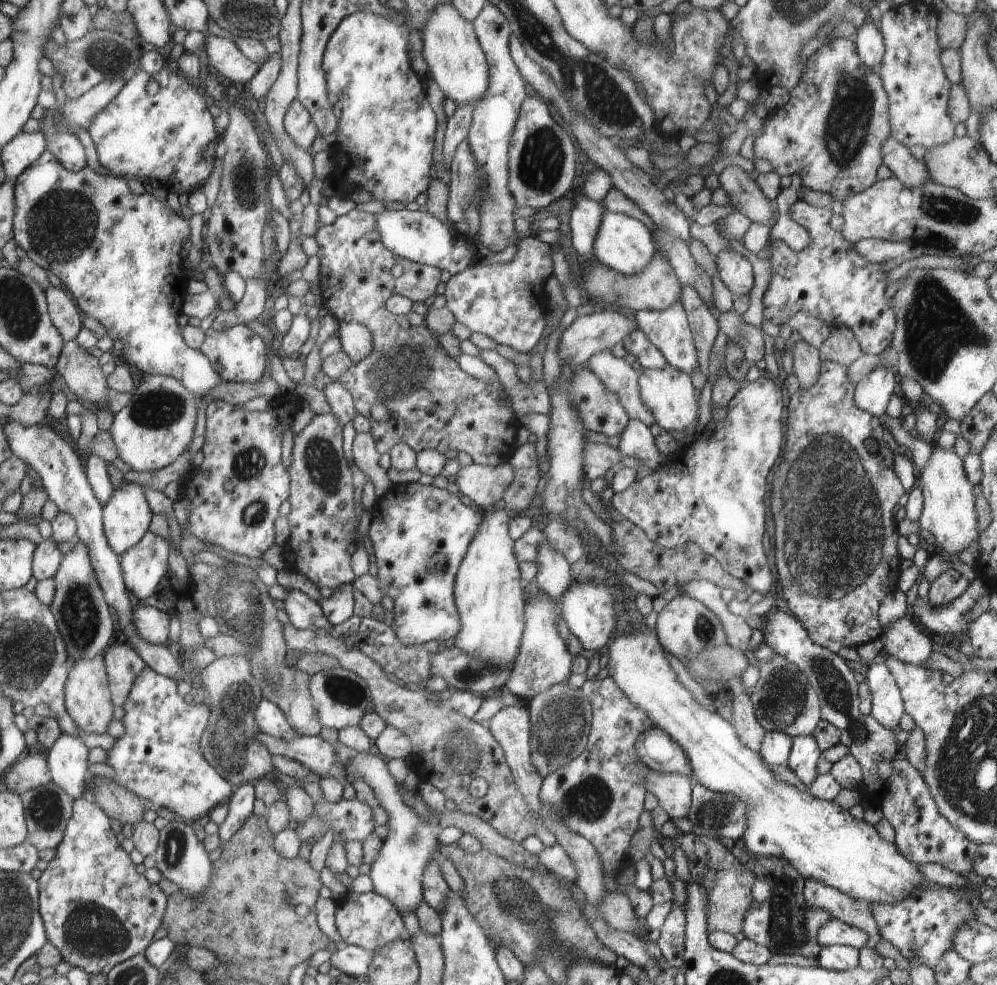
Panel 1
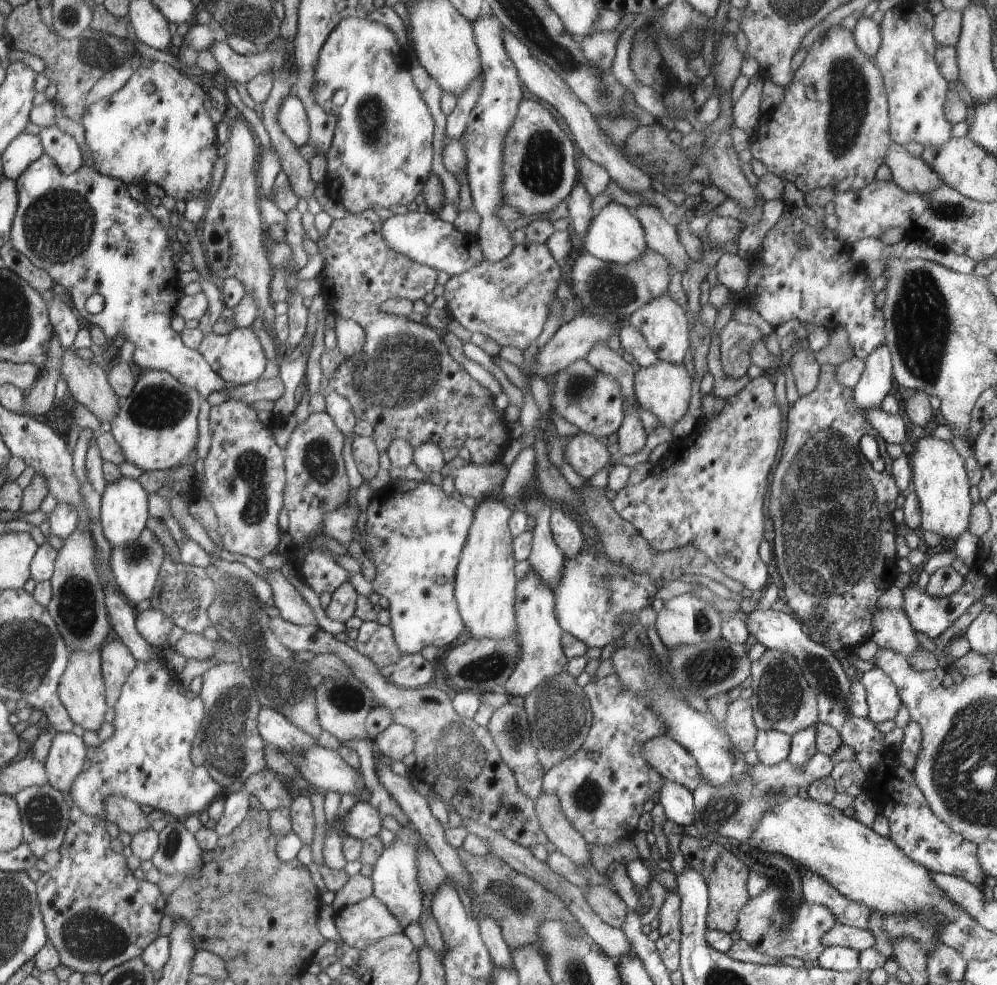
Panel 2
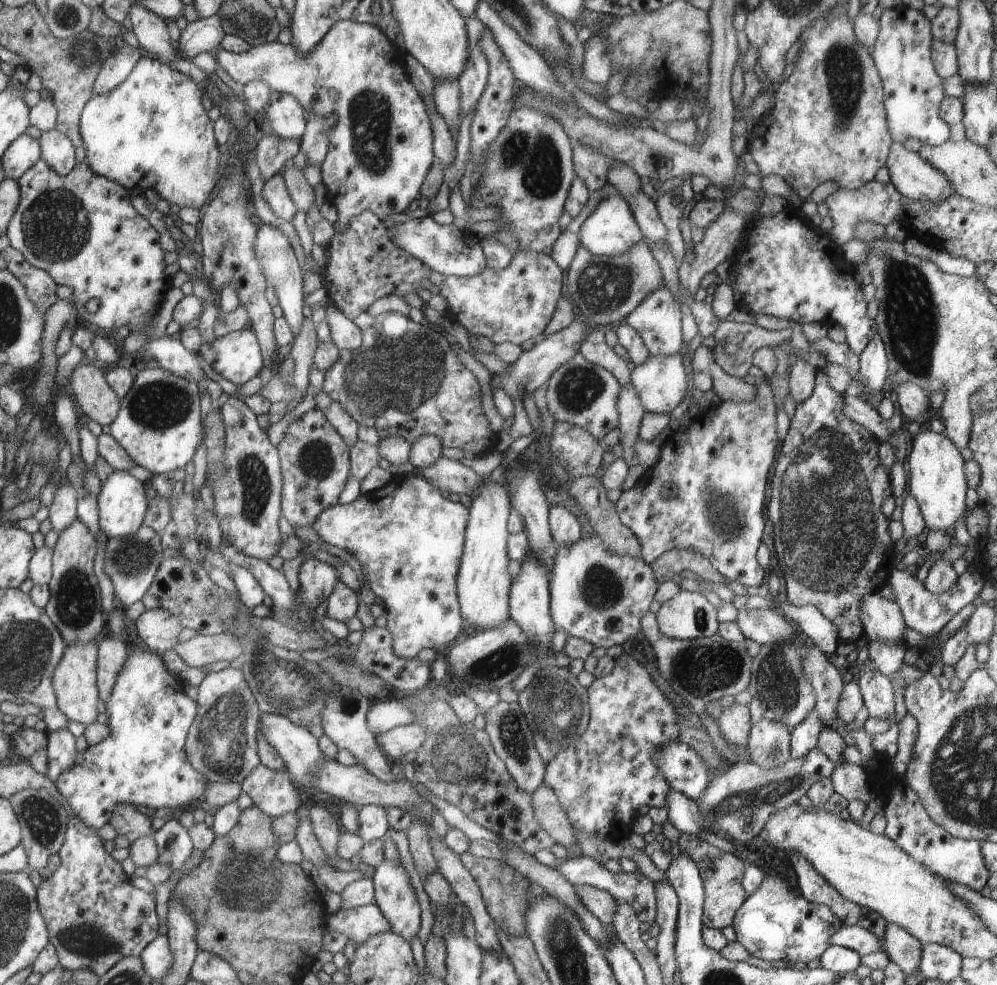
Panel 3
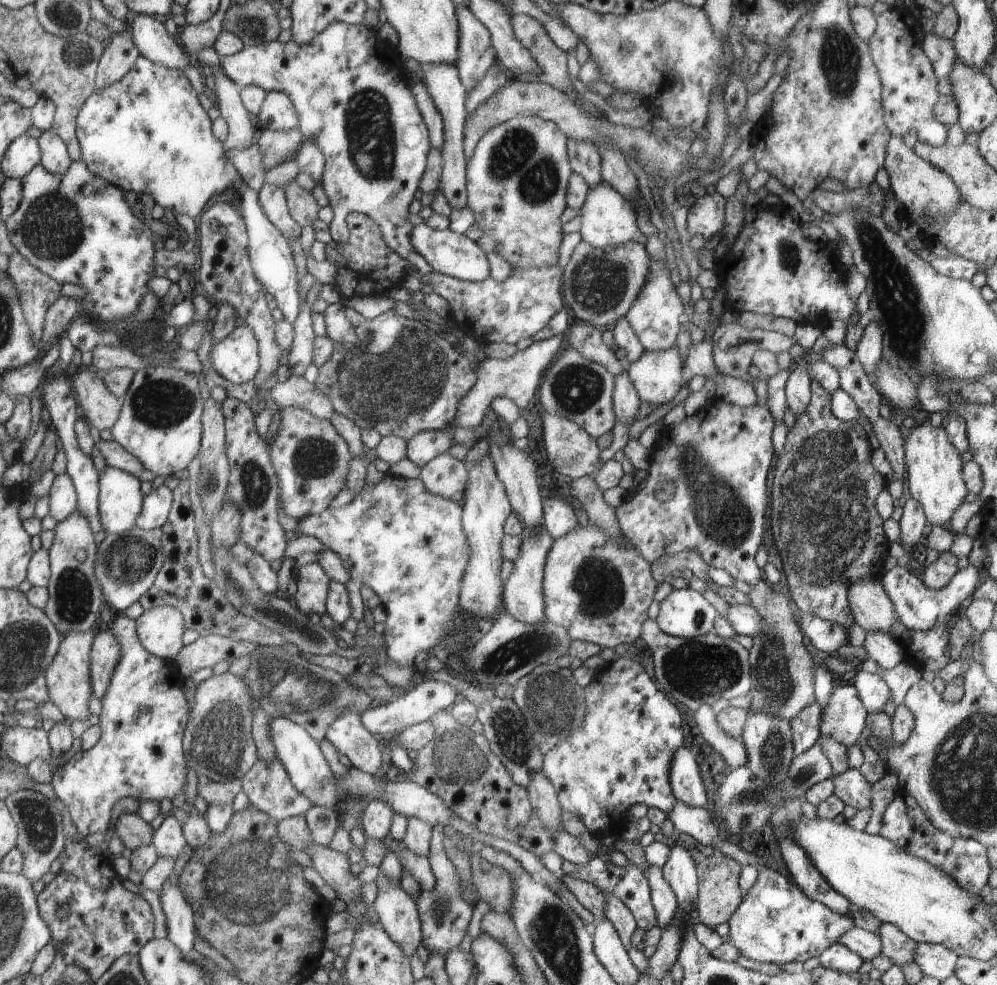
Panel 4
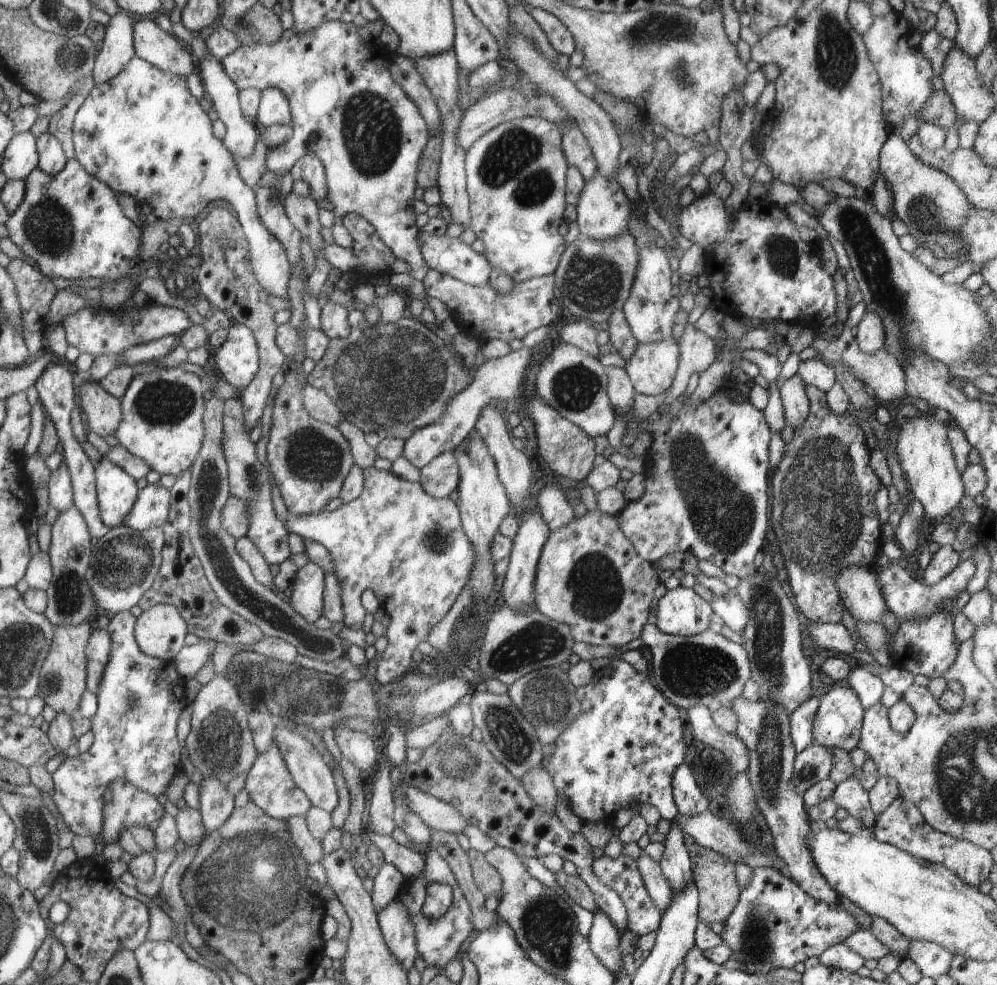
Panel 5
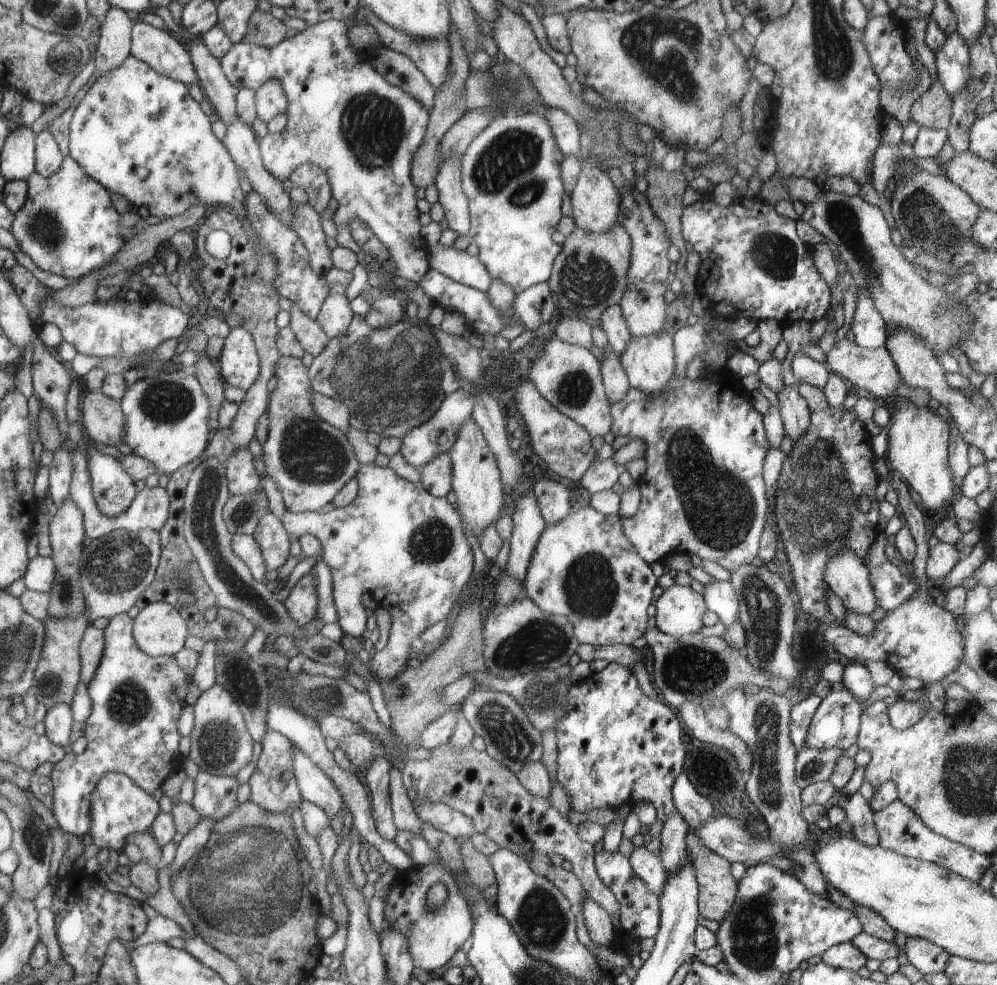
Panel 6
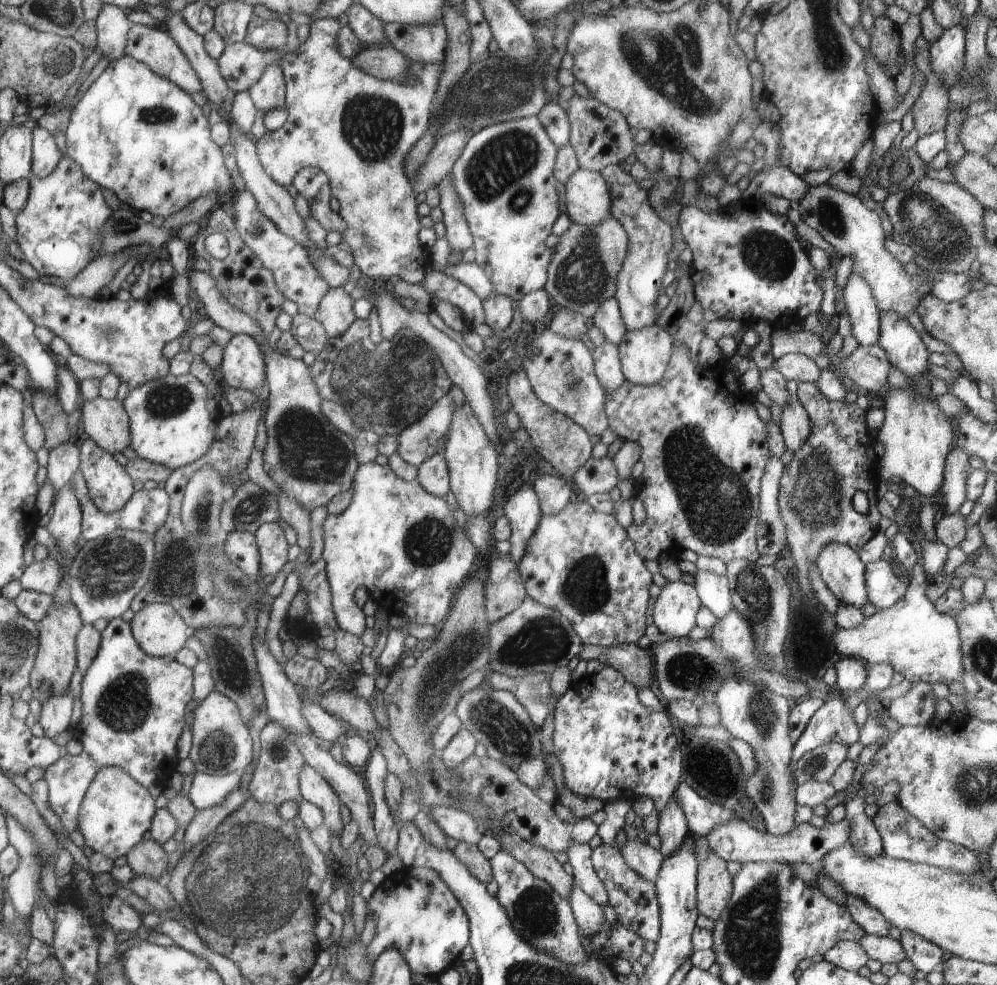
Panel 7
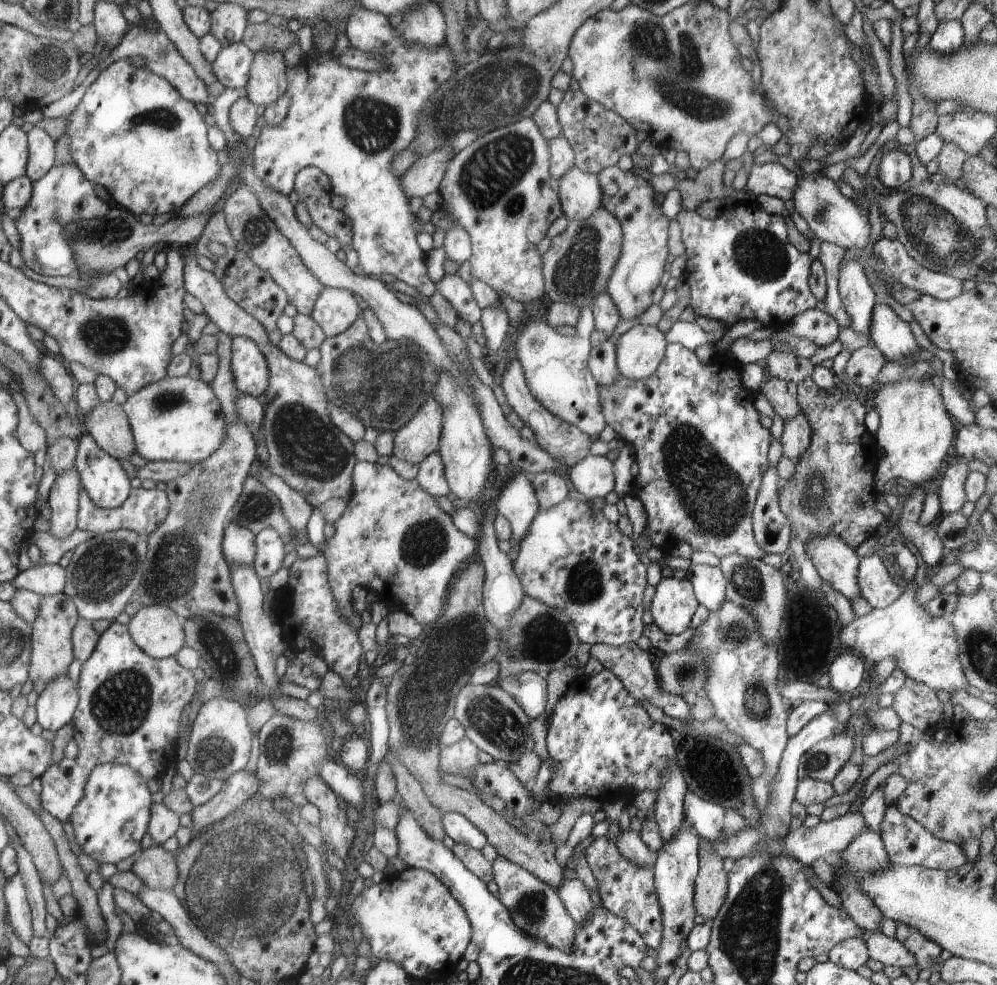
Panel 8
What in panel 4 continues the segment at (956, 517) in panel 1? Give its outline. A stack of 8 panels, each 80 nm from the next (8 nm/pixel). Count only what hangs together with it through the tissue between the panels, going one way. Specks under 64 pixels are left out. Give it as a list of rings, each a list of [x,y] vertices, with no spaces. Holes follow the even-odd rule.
[[[929,420],[920,425],[908,423],[910,436],[905,439],[905,477],[910,496],[924,509],[933,526],[949,526],[954,510],[968,494],[963,477],[963,458],[950,442],[945,428],[935,427]]]

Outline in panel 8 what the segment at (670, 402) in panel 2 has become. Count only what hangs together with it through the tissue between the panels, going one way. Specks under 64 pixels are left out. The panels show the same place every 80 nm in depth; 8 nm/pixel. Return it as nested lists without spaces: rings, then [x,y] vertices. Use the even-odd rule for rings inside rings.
[[[636,325],[630,328],[625,334],[619,336],[616,342],[616,363],[620,375],[630,378],[630,380],[644,380],[650,378],[658,366],[664,360],[666,348],[668,348],[666,334],[661,332],[657,326]]]

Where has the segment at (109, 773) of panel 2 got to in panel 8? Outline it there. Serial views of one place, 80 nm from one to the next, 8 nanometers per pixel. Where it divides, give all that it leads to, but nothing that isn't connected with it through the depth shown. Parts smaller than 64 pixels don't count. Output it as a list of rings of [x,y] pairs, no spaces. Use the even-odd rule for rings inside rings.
[[[112,621],[110,628],[99,636],[92,656],[82,665],[77,686],[80,702],[74,714],[73,740],[77,743],[78,755],[75,758],[64,756],[39,777],[42,782],[42,794],[37,801],[46,812],[50,812],[62,823],[70,820],[78,802],[83,798],[86,780],[98,766],[105,763],[130,766],[145,778],[147,783],[154,776],[174,766],[180,718],[184,708],[190,704],[192,694],[196,692],[196,680],[189,668],[182,667],[174,657],[154,659],[146,655],[134,643],[129,627],[115,621]]]

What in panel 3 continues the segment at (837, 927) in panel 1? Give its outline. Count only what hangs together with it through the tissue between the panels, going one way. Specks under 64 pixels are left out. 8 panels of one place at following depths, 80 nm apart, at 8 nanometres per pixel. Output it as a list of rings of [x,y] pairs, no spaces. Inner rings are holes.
[[[843,925],[838,932],[830,938],[830,945],[839,945],[846,949],[858,952],[860,957],[866,954],[874,954],[881,951],[881,940],[878,940],[872,932],[860,926]]]

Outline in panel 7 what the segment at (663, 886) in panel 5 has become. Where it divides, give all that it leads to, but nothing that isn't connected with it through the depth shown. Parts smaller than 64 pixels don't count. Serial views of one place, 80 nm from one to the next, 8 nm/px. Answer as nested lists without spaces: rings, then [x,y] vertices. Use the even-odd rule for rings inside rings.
[[[639,838],[634,840],[627,840],[624,848],[621,850],[624,860],[628,863],[628,866],[634,870],[634,872],[640,873],[644,878],[650,879],[654,884],[662,866],[663,856],[659,850],[652,848],[647,841],[640,841]]]

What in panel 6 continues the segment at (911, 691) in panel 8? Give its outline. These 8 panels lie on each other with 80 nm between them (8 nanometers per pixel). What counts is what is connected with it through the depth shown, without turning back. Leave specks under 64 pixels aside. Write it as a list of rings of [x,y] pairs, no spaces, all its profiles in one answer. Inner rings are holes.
[[[929,684],[919,689],[923,690],[917,699],[913,701],[903,697],[896,699],[896,701],[887,708],[888,720],[895,729],[907,729],[913,724],[916,724],[922,717],[927,709],[931,708],[930,701],[926,696],[926,690]]]

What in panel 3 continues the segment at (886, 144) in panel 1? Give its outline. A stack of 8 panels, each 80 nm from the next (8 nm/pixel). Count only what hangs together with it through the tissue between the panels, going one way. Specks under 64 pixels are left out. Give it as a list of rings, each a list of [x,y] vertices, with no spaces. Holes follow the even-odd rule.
[[[893,142],[886,162],[886,168],[890,171],[891,184],[906,198],[918,200],[922,204],[936,204],[946,200],[950,194],[955,193],[948,178],[928,162],[924,161],[918,153],[909,152],[900,142]]]

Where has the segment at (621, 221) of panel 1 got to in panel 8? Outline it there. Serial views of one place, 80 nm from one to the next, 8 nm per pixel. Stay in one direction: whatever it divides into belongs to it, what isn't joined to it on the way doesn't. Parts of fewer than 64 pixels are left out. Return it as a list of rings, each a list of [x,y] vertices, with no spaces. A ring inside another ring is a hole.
[[[578,167],[570,168],[560,178],[558,192],[563,215],[568,221],[586,220],[590,216],[595,216],[598,208],[602,208],[602,188],[600,188],[597,174],[584,172]]]

